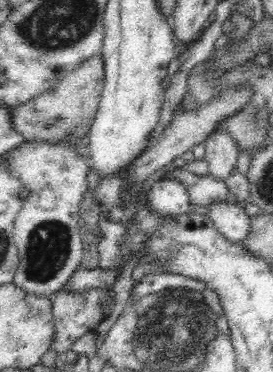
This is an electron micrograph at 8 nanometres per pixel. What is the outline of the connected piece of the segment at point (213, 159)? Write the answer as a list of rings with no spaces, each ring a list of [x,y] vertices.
[[[219,131],[219,133],[213,133],[203,146],[206,149],[204,160],[208,164],[210,177],[216,181],[226,182],[227,177],[236,170],[240,155],[233,137]]]

